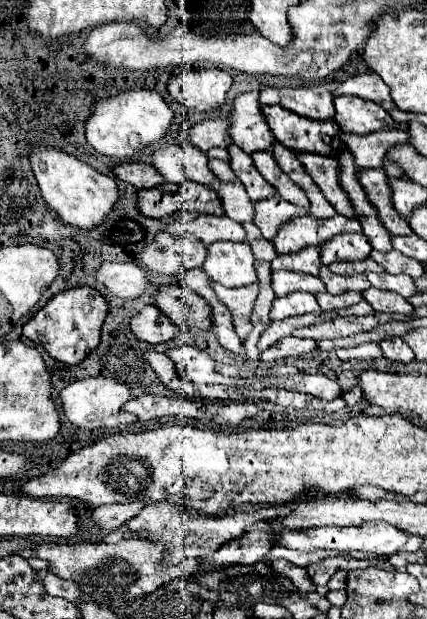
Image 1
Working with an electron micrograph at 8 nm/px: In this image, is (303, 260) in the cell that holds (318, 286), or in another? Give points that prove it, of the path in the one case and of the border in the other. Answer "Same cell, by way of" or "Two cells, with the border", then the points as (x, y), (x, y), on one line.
Two cells, with the border (272, 270), (297, 271), (302, 272), (303, 274), (319, 276)

